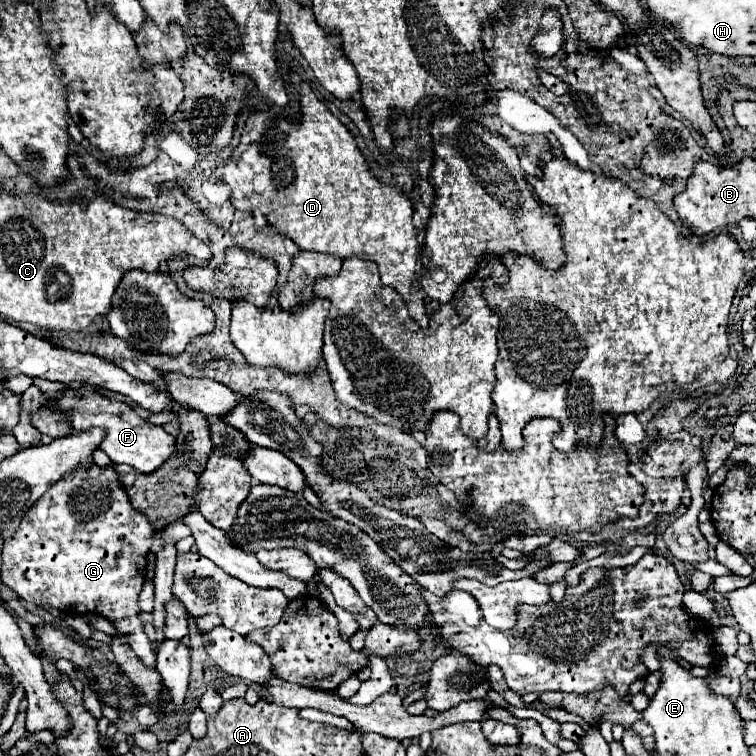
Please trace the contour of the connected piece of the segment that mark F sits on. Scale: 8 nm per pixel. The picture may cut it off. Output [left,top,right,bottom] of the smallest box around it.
[56,385,176,475]

